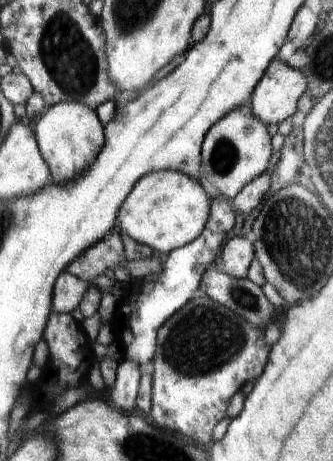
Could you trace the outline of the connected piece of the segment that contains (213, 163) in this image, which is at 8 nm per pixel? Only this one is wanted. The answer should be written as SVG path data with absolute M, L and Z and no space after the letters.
M248 105L223 116L210 128L202 144L202 164L206 166L203 181L211 193L234 200L246 186L270 170L271 137L267 126L252 116Z

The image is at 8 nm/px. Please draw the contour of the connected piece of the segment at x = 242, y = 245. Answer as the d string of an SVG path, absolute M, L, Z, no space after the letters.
M234 236L224 243L221 252L223 271L230 278L242 280L248 276L250 263L255 258L255 248L252 242L244 236Z

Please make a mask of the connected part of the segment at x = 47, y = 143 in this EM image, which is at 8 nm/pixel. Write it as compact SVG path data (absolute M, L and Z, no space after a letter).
M60 102L48 106L31 125L53 182L68 182L80 176L88 166L92 166L104 146L104 125L96 110L90 110L84 102Z

